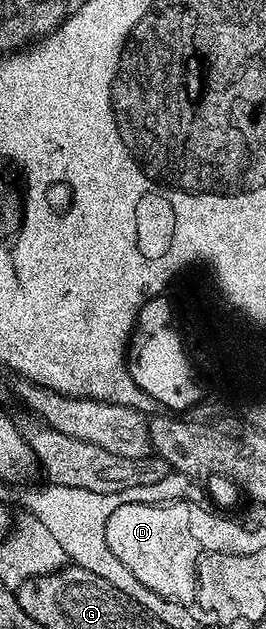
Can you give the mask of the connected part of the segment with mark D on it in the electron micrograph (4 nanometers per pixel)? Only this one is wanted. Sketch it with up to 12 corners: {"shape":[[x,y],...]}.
{"shape":[[187,499],[125,503],[109,551],[137,583],[191,596],[195,513]]}

